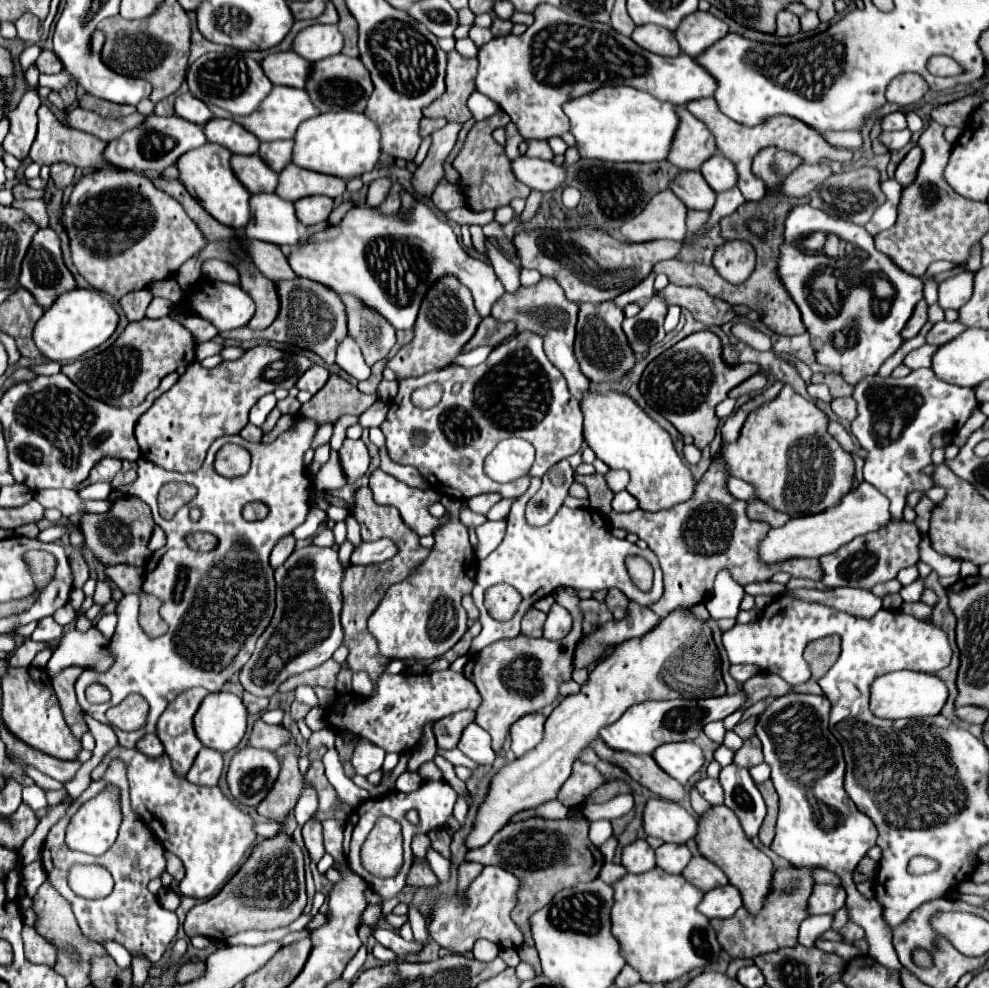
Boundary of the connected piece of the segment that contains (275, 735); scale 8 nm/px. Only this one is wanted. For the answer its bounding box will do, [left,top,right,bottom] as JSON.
[247,721,291,751]

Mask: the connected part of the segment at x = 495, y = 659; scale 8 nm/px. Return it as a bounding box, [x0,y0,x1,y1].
[467,588,581,751]

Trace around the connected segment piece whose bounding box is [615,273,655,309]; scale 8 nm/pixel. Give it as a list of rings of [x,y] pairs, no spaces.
[[[651,273],[645,281],[641,281],[639,285],[635,285],[633,289],[629,289],[623,295],[615,297],[615,305],[619,305],[623,309],[625,305],[635,303],[635,301],[647,301],[653,295],[653,279],[655,279],[655,273]]]

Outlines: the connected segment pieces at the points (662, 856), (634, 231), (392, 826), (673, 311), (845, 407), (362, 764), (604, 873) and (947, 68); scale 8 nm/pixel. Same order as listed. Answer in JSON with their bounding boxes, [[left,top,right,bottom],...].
[[655,843,691,873],[619,189,687,243],[361,817,403,877],[665,307,681,331],[831,397,857,419],[351,739,385,775],[599,863,625,885],[929,57,963,75]]

